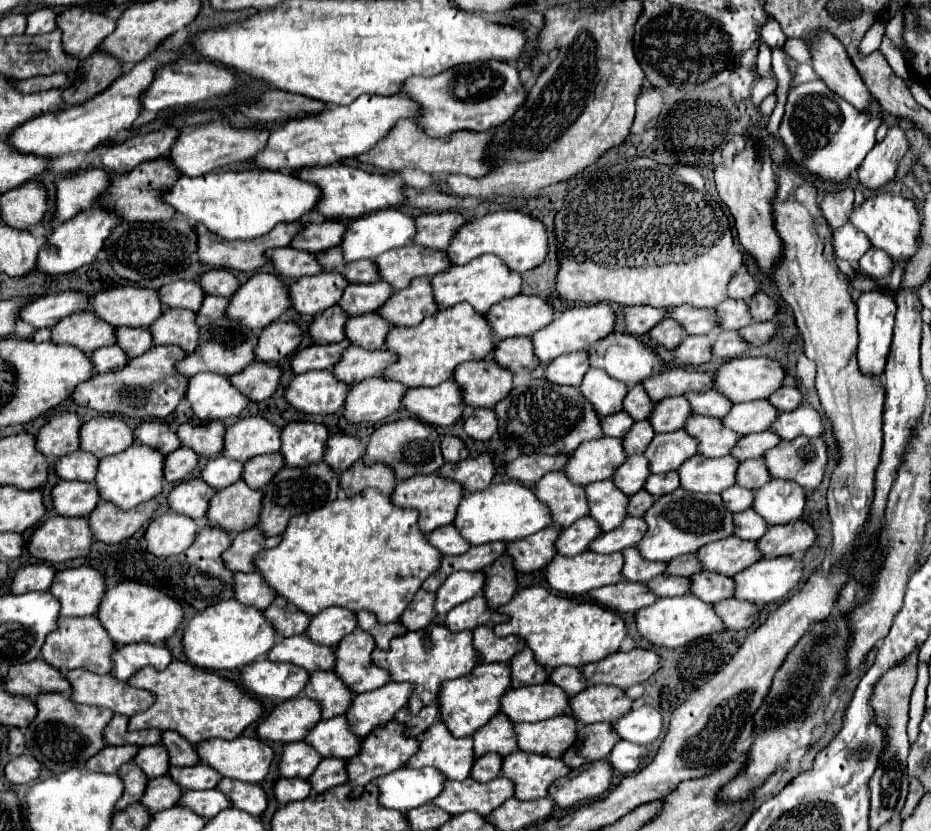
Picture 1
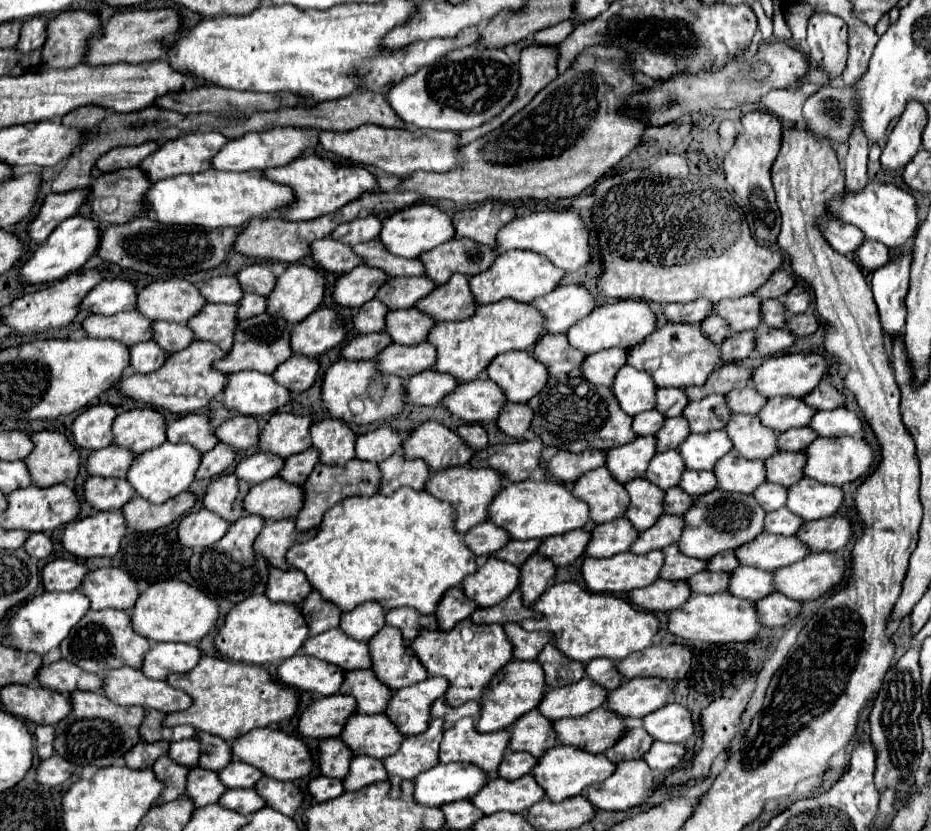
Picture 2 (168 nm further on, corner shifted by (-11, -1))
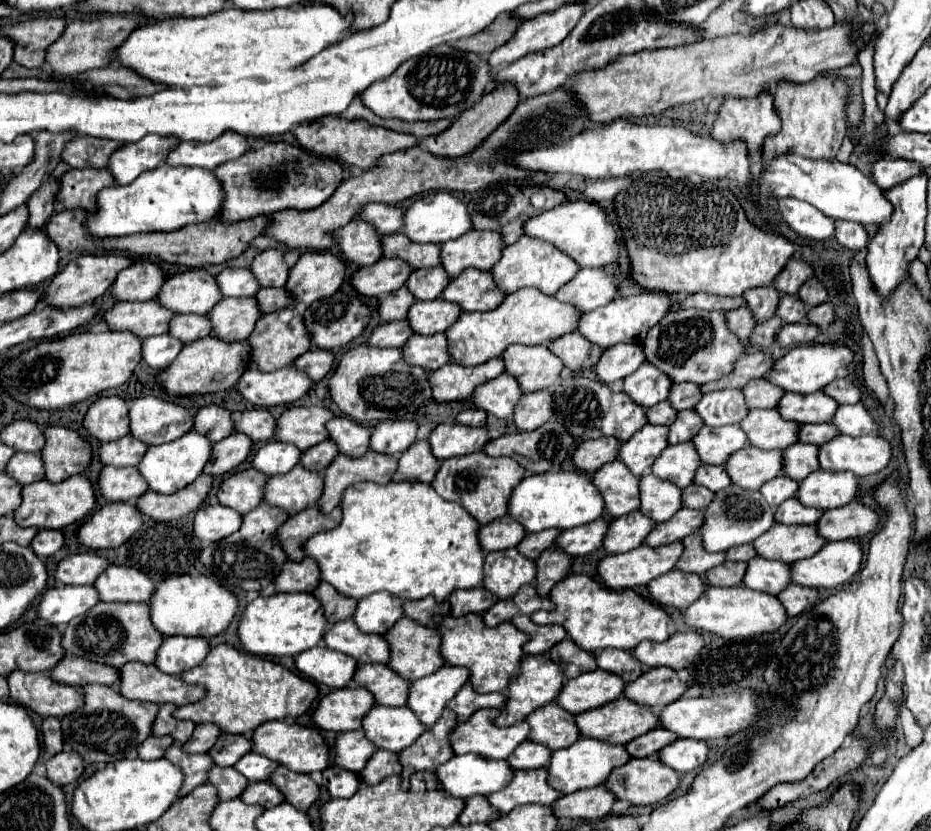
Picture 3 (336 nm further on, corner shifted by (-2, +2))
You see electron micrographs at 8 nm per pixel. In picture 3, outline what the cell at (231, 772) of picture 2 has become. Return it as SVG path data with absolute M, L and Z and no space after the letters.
M250 751L248 755L244 755L236 765L234 765L244 777L248 777L248 781L268 781L270 773L274 773L274 769L278 769L280 765L270 761L268 757L262 757L260 753Z

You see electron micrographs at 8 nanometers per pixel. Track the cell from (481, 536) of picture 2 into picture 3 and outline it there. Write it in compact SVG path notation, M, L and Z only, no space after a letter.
M506 515L506 517L500 517L482 527L480 543L486 553L502 551L502 549L516 547L526 535L528 535L526 529L522 529L522 525L518 525L518 521L514 521L512 517Z

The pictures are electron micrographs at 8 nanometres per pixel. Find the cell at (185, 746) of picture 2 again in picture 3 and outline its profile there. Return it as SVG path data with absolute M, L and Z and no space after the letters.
M210 723L198 725L198 727L194 729L194 735L190 737L190 741L184 743L184 749L186 749L188 753L206 753L206 751L212 749L214 741L216 741L220 735L222 735L222 731L218 729L218 725L210 725Z

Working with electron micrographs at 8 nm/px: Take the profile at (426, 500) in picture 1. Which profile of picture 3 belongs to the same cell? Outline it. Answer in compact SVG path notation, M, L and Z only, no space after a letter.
M478 451L462 457L444 459L436 479L432 481L432 487L438 491L440 497L444 497L446 501L460 503L472 517L476 517L482 525L486 525L508 513L510 493L514 491L514 485L522 481L524 475L526 469L522 469L522 465L518 465L514 459L490 457L484 451Z

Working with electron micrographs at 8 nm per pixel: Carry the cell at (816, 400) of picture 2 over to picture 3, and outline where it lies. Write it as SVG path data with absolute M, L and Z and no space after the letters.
M850 377L832 381L830 385L824 387L824 393L828 393L830 397L834 397L840 403L858 403L862 397L862 389Z

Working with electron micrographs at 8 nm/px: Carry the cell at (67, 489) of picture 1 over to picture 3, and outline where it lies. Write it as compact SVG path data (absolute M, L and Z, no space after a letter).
M104 467L100 473L100 491L109 502L136 502L148 491L138 467Z

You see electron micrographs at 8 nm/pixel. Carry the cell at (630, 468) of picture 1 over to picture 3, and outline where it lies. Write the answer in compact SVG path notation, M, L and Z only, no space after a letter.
M686 441L678 445L668 445L654 461L652 473L684 489L686 485L694 483L694 473L698 471L700 465L702 465L702 459L698 457L694 443Z

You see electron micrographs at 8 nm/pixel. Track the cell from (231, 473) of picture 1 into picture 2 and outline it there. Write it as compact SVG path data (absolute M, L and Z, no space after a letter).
M257 452L257 454L249 456L249 458L243 458L235 466L233 474L239 476L239 480L251 482L251 484L259 484L259 482L265 482L265 480L277 476L281 466L283 466L283 458L279 458L275 454Z

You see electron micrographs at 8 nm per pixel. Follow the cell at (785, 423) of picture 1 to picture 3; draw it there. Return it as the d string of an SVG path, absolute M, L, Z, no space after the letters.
M862 403L840 405L832 423L838 427L840 433L850 437L860 437L878 431L878 421L870 415L870 411Z

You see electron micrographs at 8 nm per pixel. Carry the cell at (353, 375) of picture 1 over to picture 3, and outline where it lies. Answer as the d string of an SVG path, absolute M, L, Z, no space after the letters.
M436 333L430 337L414 335L404 345L404 353L410 365L422 365L424 369L430 369L430 371L452 361L444 333Z

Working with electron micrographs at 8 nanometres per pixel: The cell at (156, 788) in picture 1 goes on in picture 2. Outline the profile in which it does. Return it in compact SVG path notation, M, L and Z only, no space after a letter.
M195 766L187 774L185 796L195 804L195 808L201 808L201 806L207 806L207 804L215 804L225 790L227 788L223 784L219 784L217 772L203 770L203 768Z

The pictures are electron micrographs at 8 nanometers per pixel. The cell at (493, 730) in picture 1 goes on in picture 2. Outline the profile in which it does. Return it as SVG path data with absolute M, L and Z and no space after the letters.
M537 710L521 716L511 728L511 744L509 748L515 752L531 752L531 756L539 758L547 748L555 746L555 732L551 730L551 722L543 718Z

